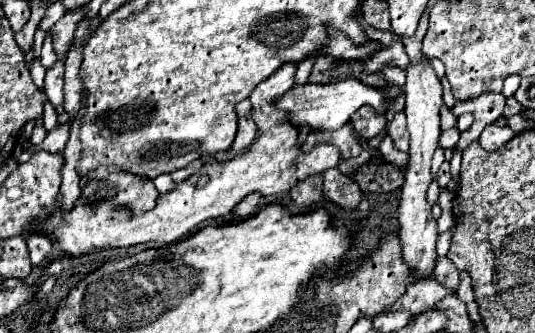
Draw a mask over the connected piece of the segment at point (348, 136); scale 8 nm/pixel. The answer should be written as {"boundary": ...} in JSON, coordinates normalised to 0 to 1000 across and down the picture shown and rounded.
{"boundary":[[[649,369],[630,393],[607,393],[607,399],[578,399],[574,417],[566,423],[566,447],[578,459],[585,435],[611,429],[626,435],[637,453],[637,483],[649,483],[656,471],[667,471],[675,459],[675,429],[660,411],[660,375]]]}

